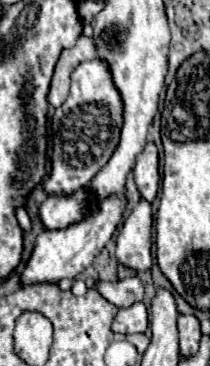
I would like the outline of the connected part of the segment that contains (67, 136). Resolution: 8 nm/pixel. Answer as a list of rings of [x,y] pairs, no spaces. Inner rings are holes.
[[[100,58],[78,64],[72,74],[70,94],[52,118],[52,128],[60,132],[60,136],[54,136],[52,172],[42,184],[46,192],[70,194],[86,186],[102,170],[102,166],[110,160],[120,142],[122,112],[122,96],[112,82],[108,64]]]

